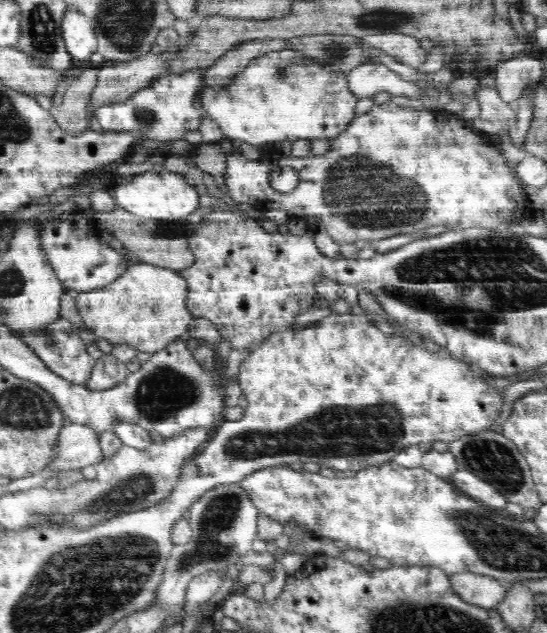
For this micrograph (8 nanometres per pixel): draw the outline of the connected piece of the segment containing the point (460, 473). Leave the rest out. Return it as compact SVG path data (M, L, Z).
M459 468L448 478L461 494L465 494L479 503L487 505L491 510L503 509L507 505L507 498L495 489L495 486L477 477L475 472Z

